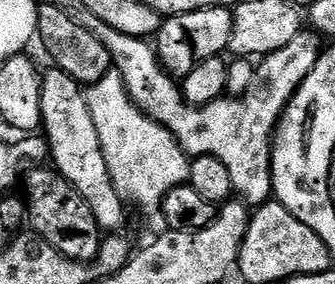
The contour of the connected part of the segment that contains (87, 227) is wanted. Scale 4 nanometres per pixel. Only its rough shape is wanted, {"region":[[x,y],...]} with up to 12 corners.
{"region":[[59,171],[23,176],[31,230],[79,263],[102,232],[86,197]]}

